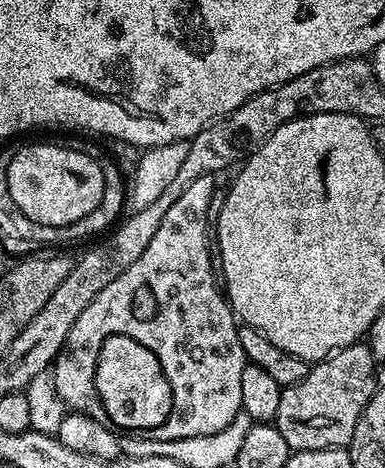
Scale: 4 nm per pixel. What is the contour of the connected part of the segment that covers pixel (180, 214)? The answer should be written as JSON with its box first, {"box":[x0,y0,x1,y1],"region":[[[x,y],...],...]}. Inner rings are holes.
{"box":[50,173,246,439],"region":[[[211,173],[194,179],[194,183],[190,183],[186,187],[186,191],[182,191],[182,195],[178,195],[178,199],[174,199],[170,211],[166,211],[154,239],[150,239],[150,247],[146,247],[146,251],[142,251],[142,255],[138,255],[138,260],[135,263],[130,263],[130,267],[126,267],[126,271],[122,271],[122,275],[118,275],[118,279],[114,279],[114,283],[110,283],[105,289],[98,291],[98,295],[94,295],[94,299],[90,303],[90,307],[86,307],[86,311],[82,311],[82,315],[78,315],[74,327],[70,327],[70,335],[51,366],[50,376],[58,395],[71,412],[90,415],[90,419],[98,419],[98,423],[102,423],[102,427],[110,427],[115,433],[121,435],[131,435],[140,439],[186,439],[194,435],[214,435],[214,431],[222,431],[222,427],[234,423],[234,419],[242,411],[242,371],[246,364],[246,358],[242,351],[242,343],[238,343],[238,318],[233,313],[227,296],[218,284],[218,273],[212,268],[208,250],[210,240],[208,208],[210,207],[210,195],[214,195],[216,188],[218,188],[218,181]],[[112,333],[128,333],[128,337],[136,337],[136,341],[144,341],[144,345],[148,345],[148,349],[152,349],[152,353],[156,353],[156,357],[160,357],[160,365],[156,365],[156,373],[160,373],[160,369],[164,369],[164,373],[168,373],[168,381],[172,381],[172,389],[176,389],[176,405],[136,405],[136,389],[108,389],[108,337],[112,337]]]}

